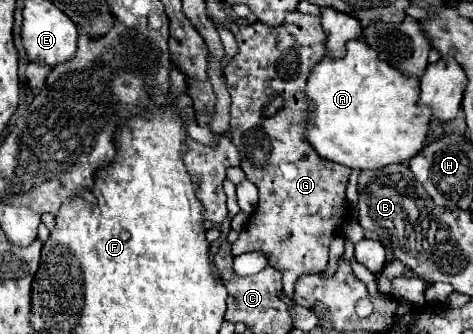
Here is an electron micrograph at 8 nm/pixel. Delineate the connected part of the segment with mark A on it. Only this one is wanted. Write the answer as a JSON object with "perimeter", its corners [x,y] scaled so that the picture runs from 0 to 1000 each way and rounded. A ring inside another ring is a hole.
{"perimeter":[[[736,123],[727,171],[689,165],[655,213],[647,422],[681,476],[761,512],[863,482],[896,440],[913,356],[905,326],[879,314],[884,278],[884,243],[863,243],[837,207],[820,207],[770,123]]]}

